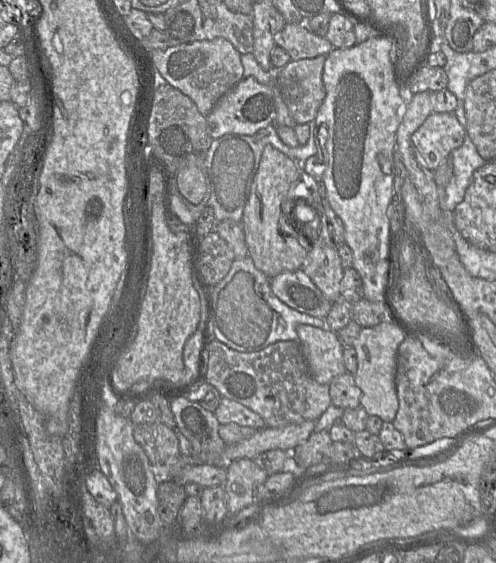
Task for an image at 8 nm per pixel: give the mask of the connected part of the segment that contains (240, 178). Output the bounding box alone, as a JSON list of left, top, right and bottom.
[205,53,317,224]

